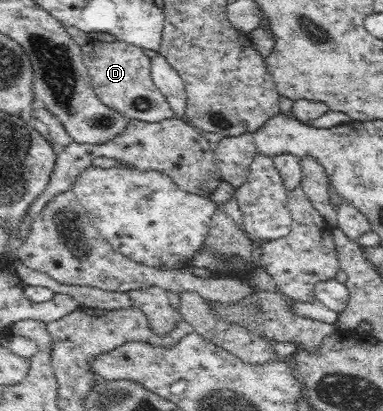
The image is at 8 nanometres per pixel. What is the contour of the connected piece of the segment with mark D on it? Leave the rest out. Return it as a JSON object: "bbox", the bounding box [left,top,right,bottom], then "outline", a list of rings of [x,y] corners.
{"bbox":[82,40,177,122],"outline":[[[91,40],[82,46],[82,57],[94,92],[102,103],[129,120],[160,122],[177,118],[150,73],[150,59],[141,47],[115,40]]]}

